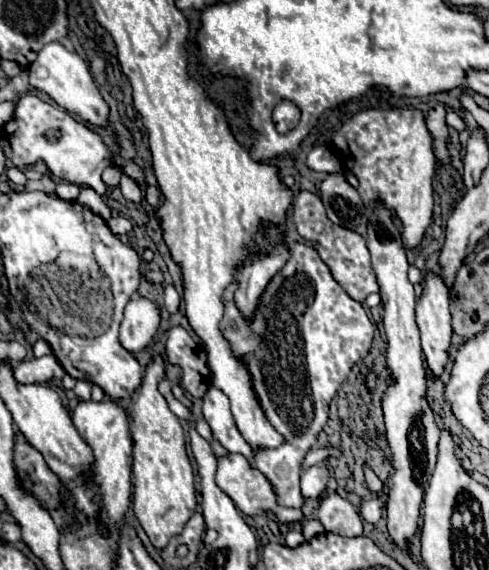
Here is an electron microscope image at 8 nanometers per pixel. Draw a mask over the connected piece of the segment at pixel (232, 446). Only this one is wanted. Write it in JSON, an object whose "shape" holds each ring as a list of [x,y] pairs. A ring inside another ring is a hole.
{"shape":[[[209,387],[203,397],[203,415],[211,427],[215,441],[219,441],[229,453],[241,453],[245,457],[251,457],[253,449],[245,443],[235,427],[229,411],[229,399],[221,395],[221,391],[217,391],[215,387]]]}

